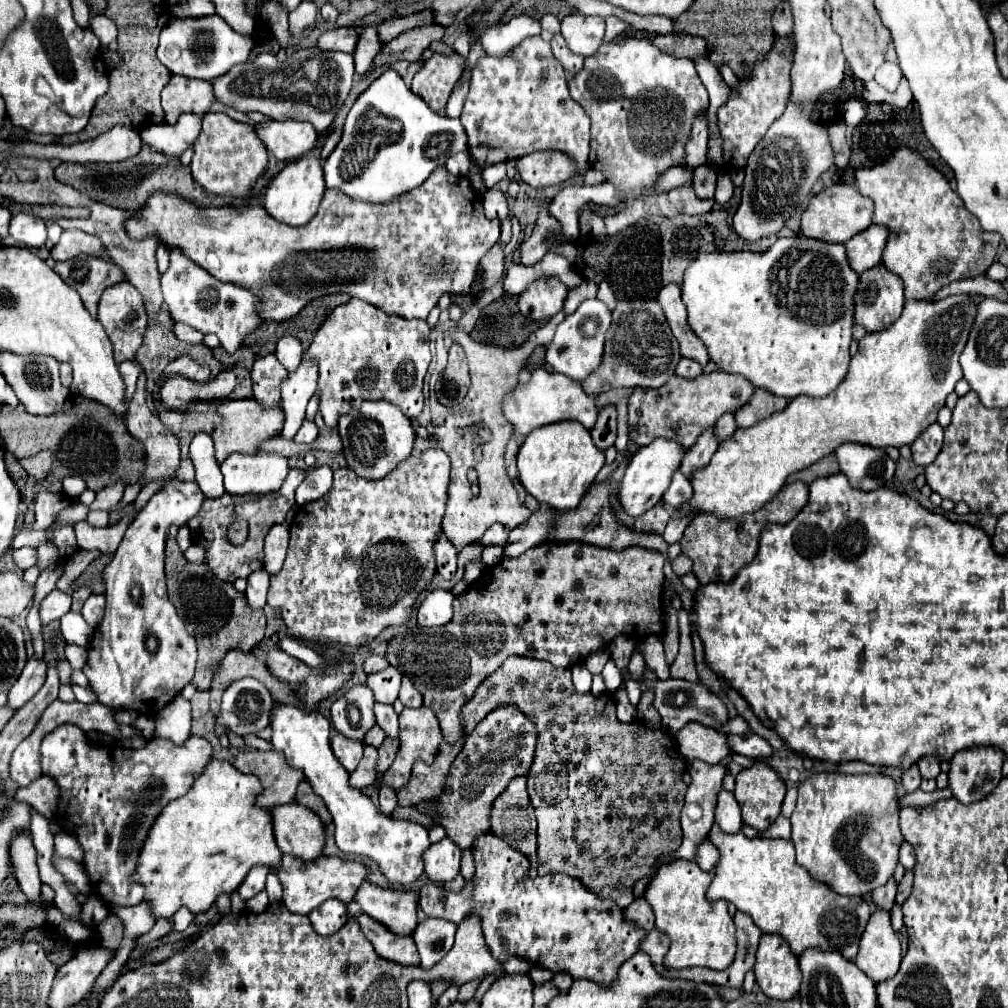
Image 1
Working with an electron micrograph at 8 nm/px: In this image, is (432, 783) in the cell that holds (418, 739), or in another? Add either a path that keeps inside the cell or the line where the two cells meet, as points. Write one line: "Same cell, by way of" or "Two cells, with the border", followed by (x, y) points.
Two cells, with the border (397, 792), (410, 780), (412, 767), (414, 766), (414, 763), (417, 760), (425, 761), (427, 764), (432, 764), (434, 762), (440, 743), (444, 739)

